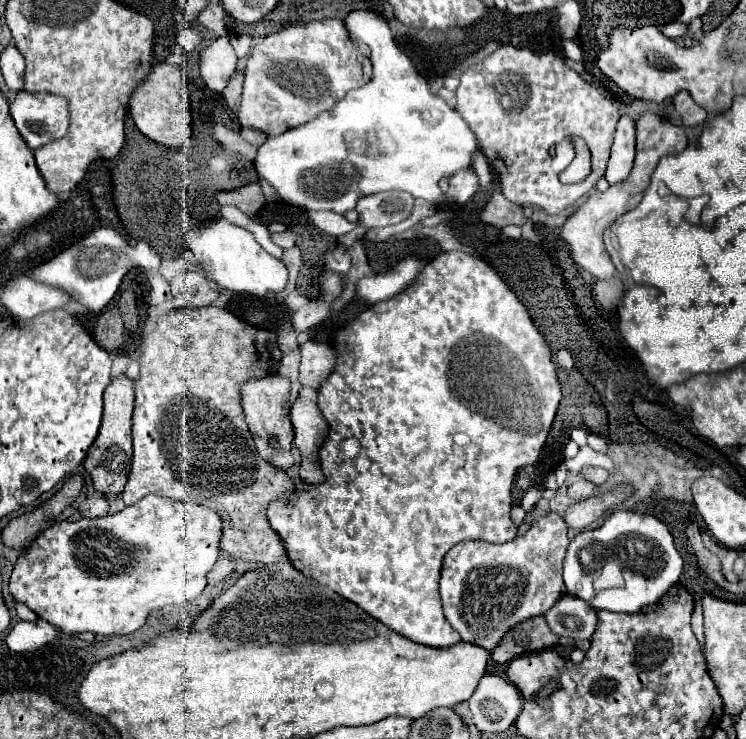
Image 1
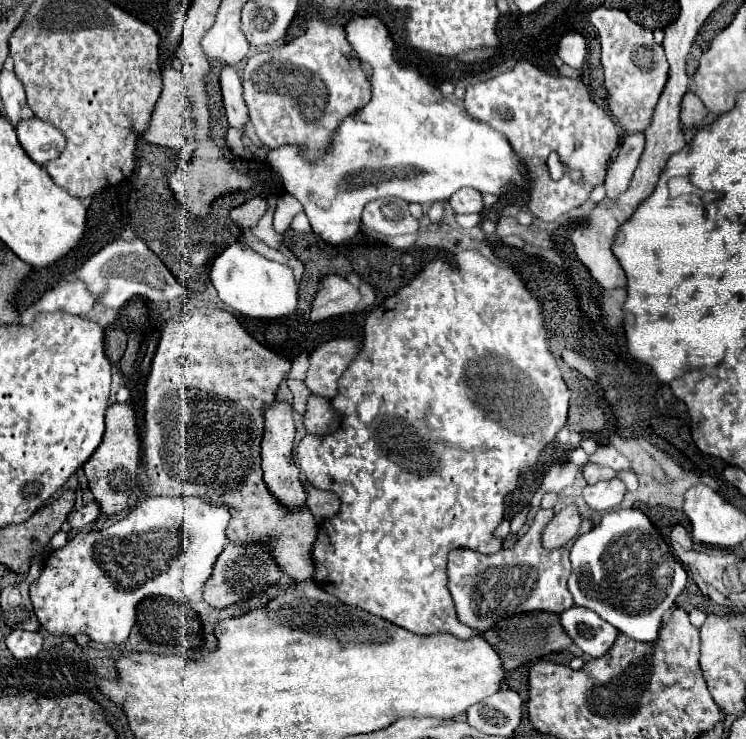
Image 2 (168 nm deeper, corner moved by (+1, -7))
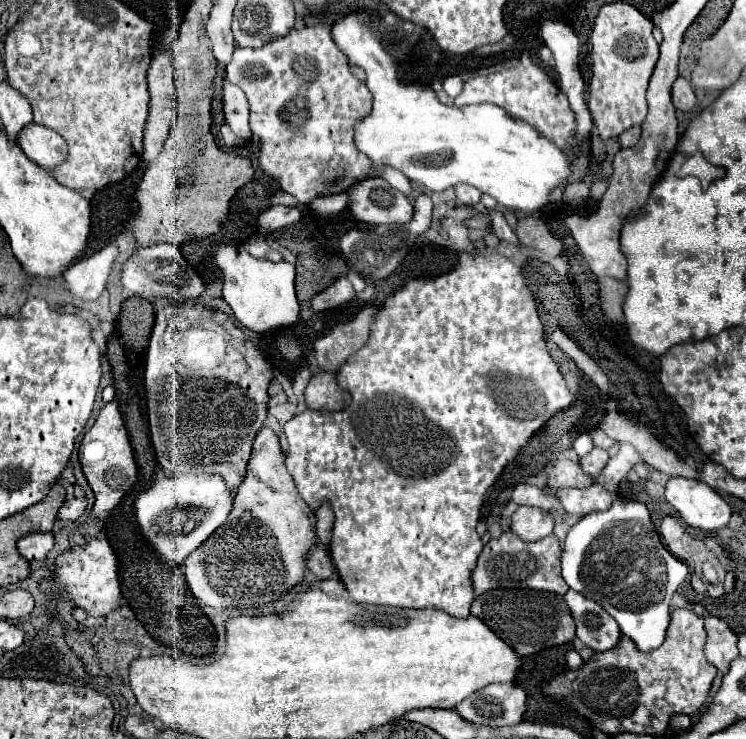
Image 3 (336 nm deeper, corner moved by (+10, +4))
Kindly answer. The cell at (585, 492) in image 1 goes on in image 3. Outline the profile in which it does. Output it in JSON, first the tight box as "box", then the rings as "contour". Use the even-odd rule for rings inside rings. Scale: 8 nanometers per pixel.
{"box":[596,444,644,492],"contour":[[[622,444],[620,452],[608,460],[606,468],[600,472],[600,476],[596,478],[598,484],[602,484],[606,490],[614,492],[614,484],[620,484],[622,478],[626,478],[626,474],[636,466],[636,464],[644,464],[642,456],[636,452],[634,446],[630,444]]]}

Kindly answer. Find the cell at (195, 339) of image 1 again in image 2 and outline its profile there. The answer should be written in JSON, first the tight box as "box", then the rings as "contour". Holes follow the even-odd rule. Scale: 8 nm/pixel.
{"box":[139,307,317,581],"contour":[[[199,307],[199,309],[183,309],[181,313],[173,315],[171,319],[167,319],[163,323],[161,329],[161,337],[157,343],[157,351],[153,355],[151,361],[151,369],[145,381],[145,397],[143,397],[143,431],[141,431],[141,443],[143,443],[143,457],[141,457],[141,465],[139,465],[139,493],[143,493],[145,497],[157,497],[157,495],[193,495],[193,497],[201,497],[207,503],[215,503],[221,507],[227,507],[231,513],[231,521],[227,527],[227,539],[239,545],[263,545],[269,549],[269,553],[273,555],[277,567],[281,569],[281,573],[285,573],[287,577],[295,579],[295,581],[303,581],[303,579],[311,579],[313,577],[313,563],[311,563],[311,547],[313,541],[317,537],[317,523],[311,515],[311,511],[305,505],[297,505],[297,507],[287,507],[283,505],[265,485],[263,481],[263,471],[261,471],[261,455],[259,455],[259,443],[261,443],[261,431],[263,431],[263,415],[261,415],[261,407],[265,403],[273,403],[277,387],[281,383],[281,379],[287,375],[291,363],[287,357],[263,347],[259,341],[255,341],[243,327],[241,323],[235,319],[233,313],[219,309],[219,307]]]}

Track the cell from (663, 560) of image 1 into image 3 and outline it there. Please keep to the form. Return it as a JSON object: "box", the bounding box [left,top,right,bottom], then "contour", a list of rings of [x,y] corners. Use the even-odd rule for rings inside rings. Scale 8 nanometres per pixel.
{"box":[562,498,688,652],"contour":[[[618,498],[610,510],[592,512],[570,528],[562,552],[562,576],[572,590],[604,606],[618,622],[622,634],[628,636],[640,652],[652,652],[664,642],[666,628],[670,624],[670,600],[676,588],[688,578],[688,566],[664,548],[650,520],[650,512],[642,502]]]}

